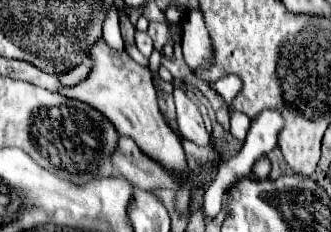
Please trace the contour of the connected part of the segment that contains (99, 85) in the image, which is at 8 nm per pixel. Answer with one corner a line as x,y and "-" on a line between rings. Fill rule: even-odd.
103,38
95,44
95,48
91,52
91,62
93,62
93,68
91,68
91,74
87,80
83,80
81,84
71,86
71,88
61,88
59,92
69,98
77,98
77,100
93,106
95,110
99,110
107,120
111,120
111,124
115,126
115,130
119,134
131,136
147,156
151,156
165,170
173,172
173,176
179,180
179,188
175,192
175,208
179,214
189,212
189,204
191,204
189,174
191,174
191,170
187,166
179,136
171,130
171,126
165,122
165,118
159,110
157,92
151,82
149,68
139,66
127,52
111,50
103,42

